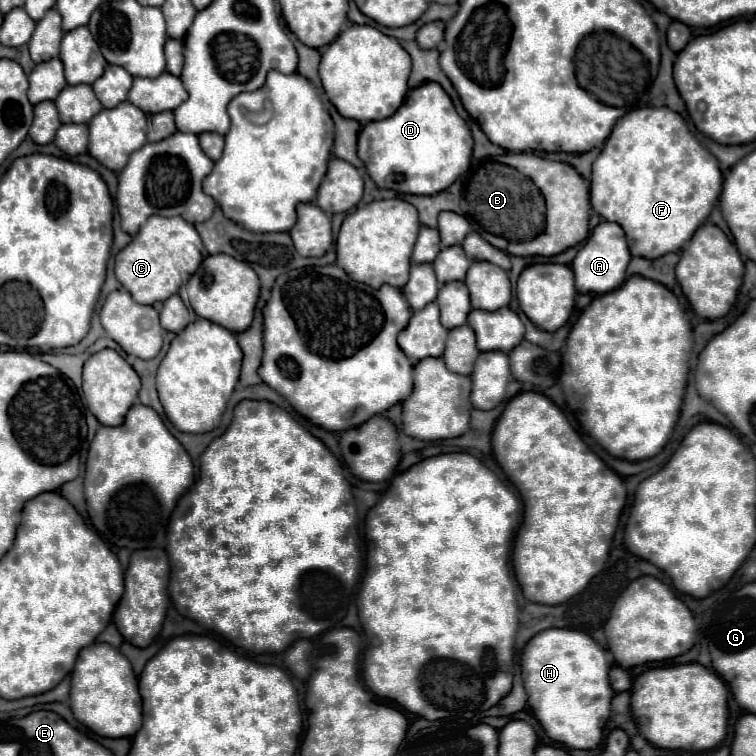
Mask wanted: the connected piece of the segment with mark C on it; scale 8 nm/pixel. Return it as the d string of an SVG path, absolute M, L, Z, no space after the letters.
M151 215L131 243L115 255L115 275L137 303L153 305L155 301L165 301L169 295L175 295L193 271L197 271L203 259L201 251L203 243L197 229L183 217Z

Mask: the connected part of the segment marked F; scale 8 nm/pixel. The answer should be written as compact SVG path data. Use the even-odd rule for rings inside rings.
M641 107L629 111L613 127L599 157L593 163L591 175L591 205L607 221L625 227L631 255L657 259L665 253L679 251L693 231L709 217L719 193L723 175L717 159L691 135L683 117L669 107Z

